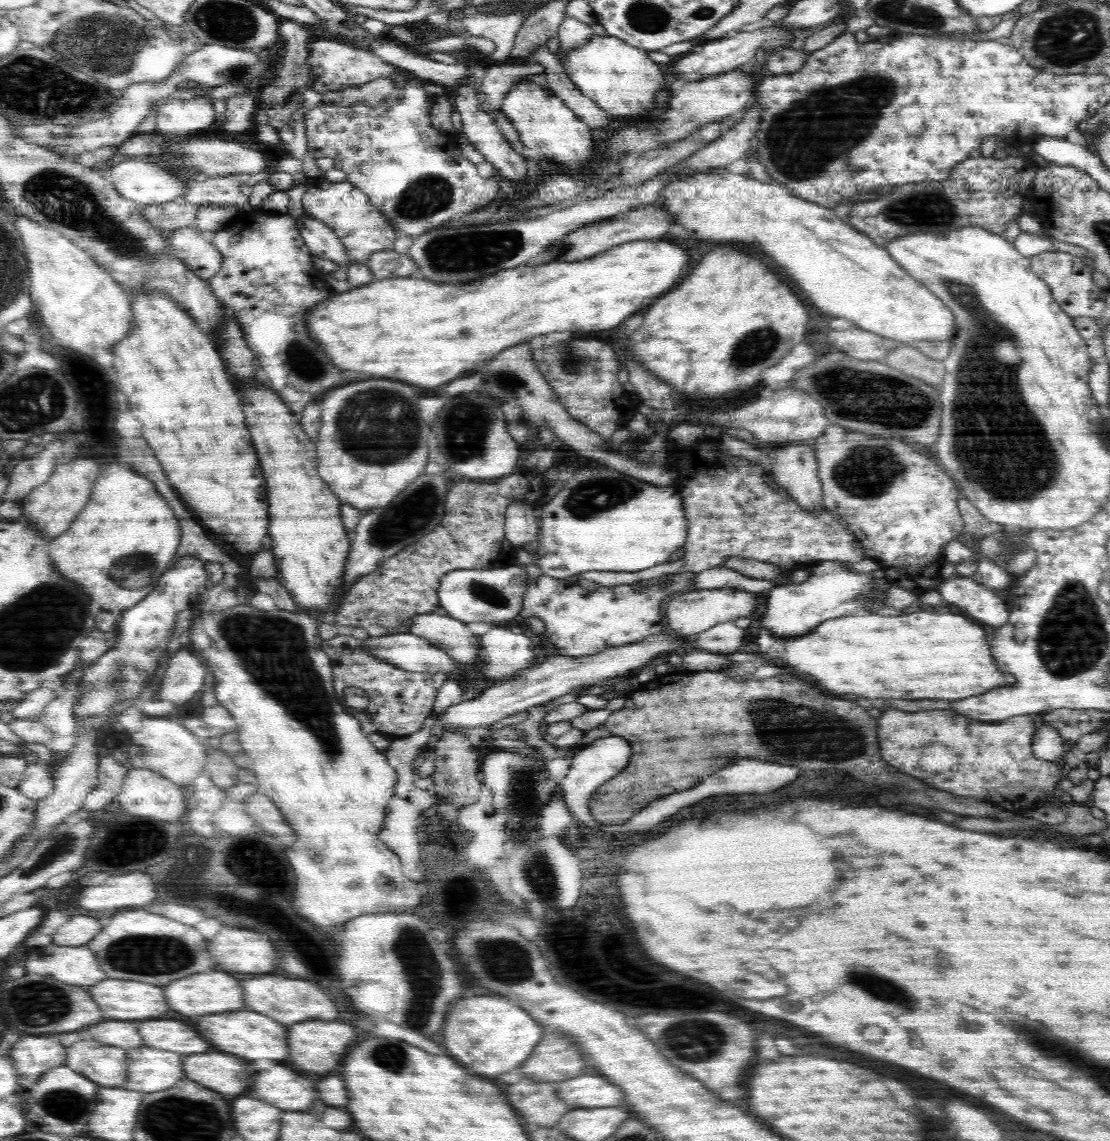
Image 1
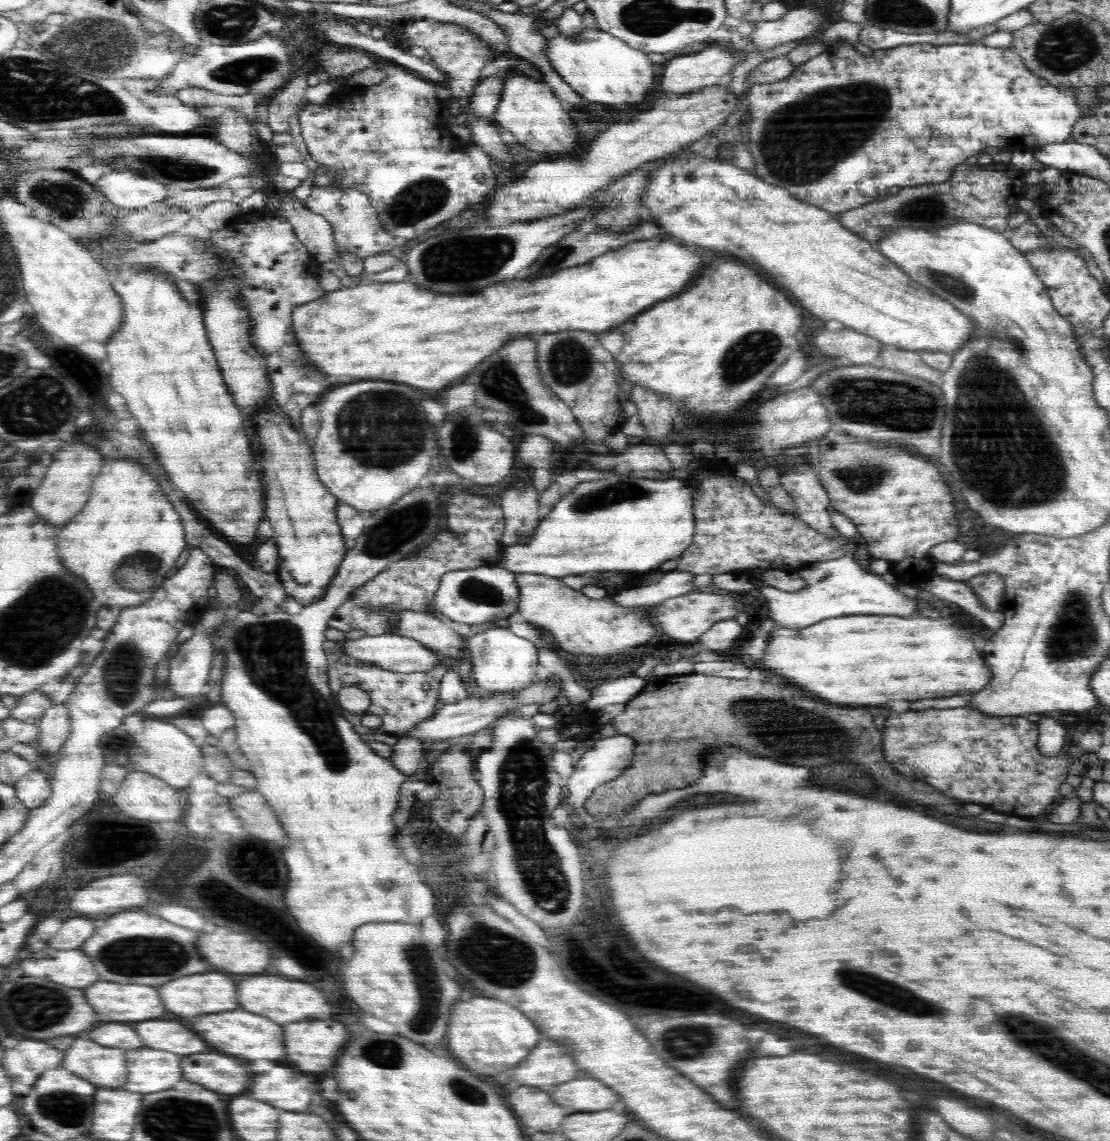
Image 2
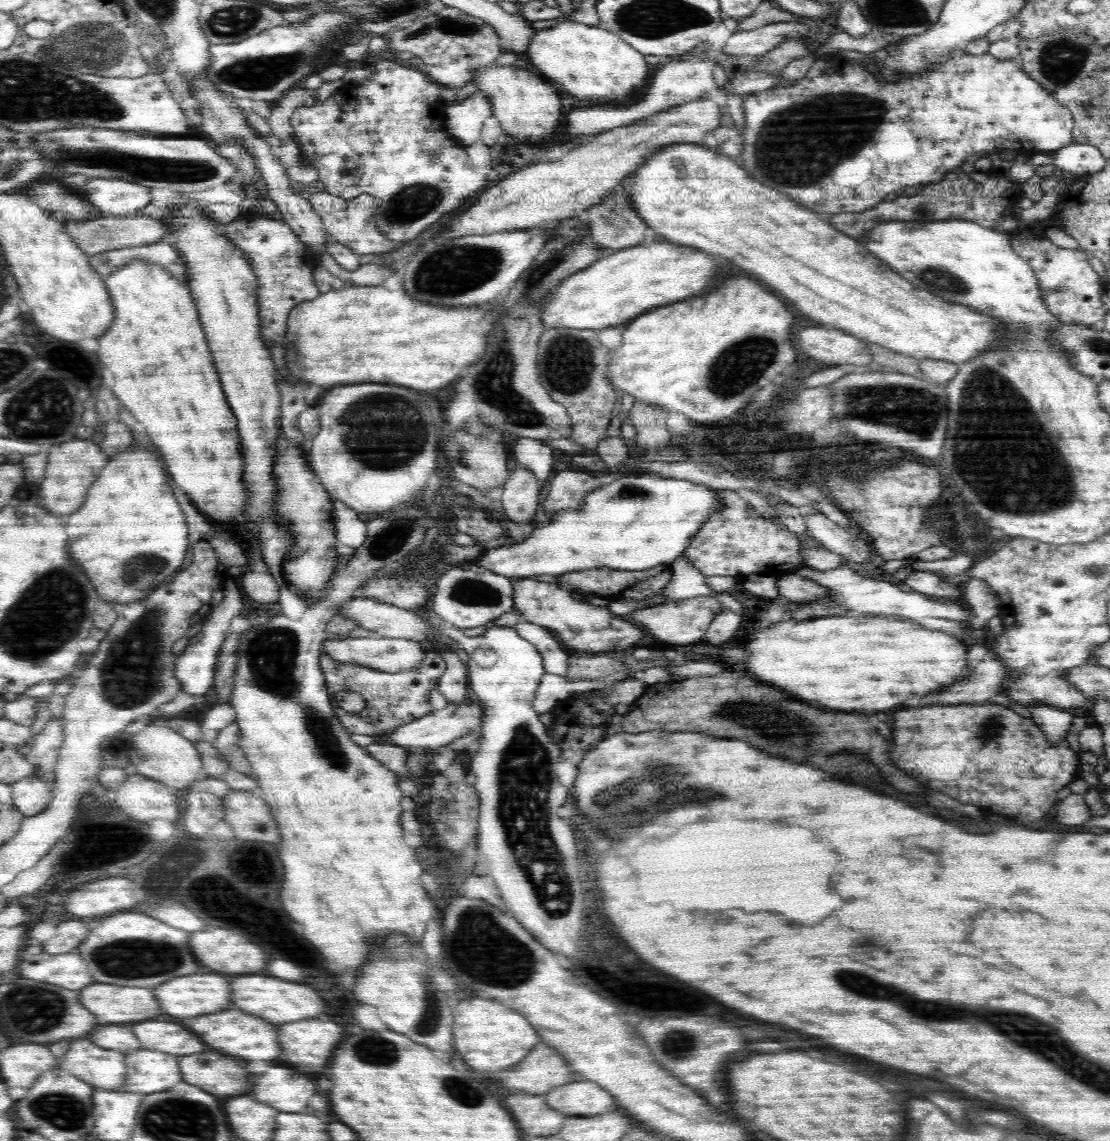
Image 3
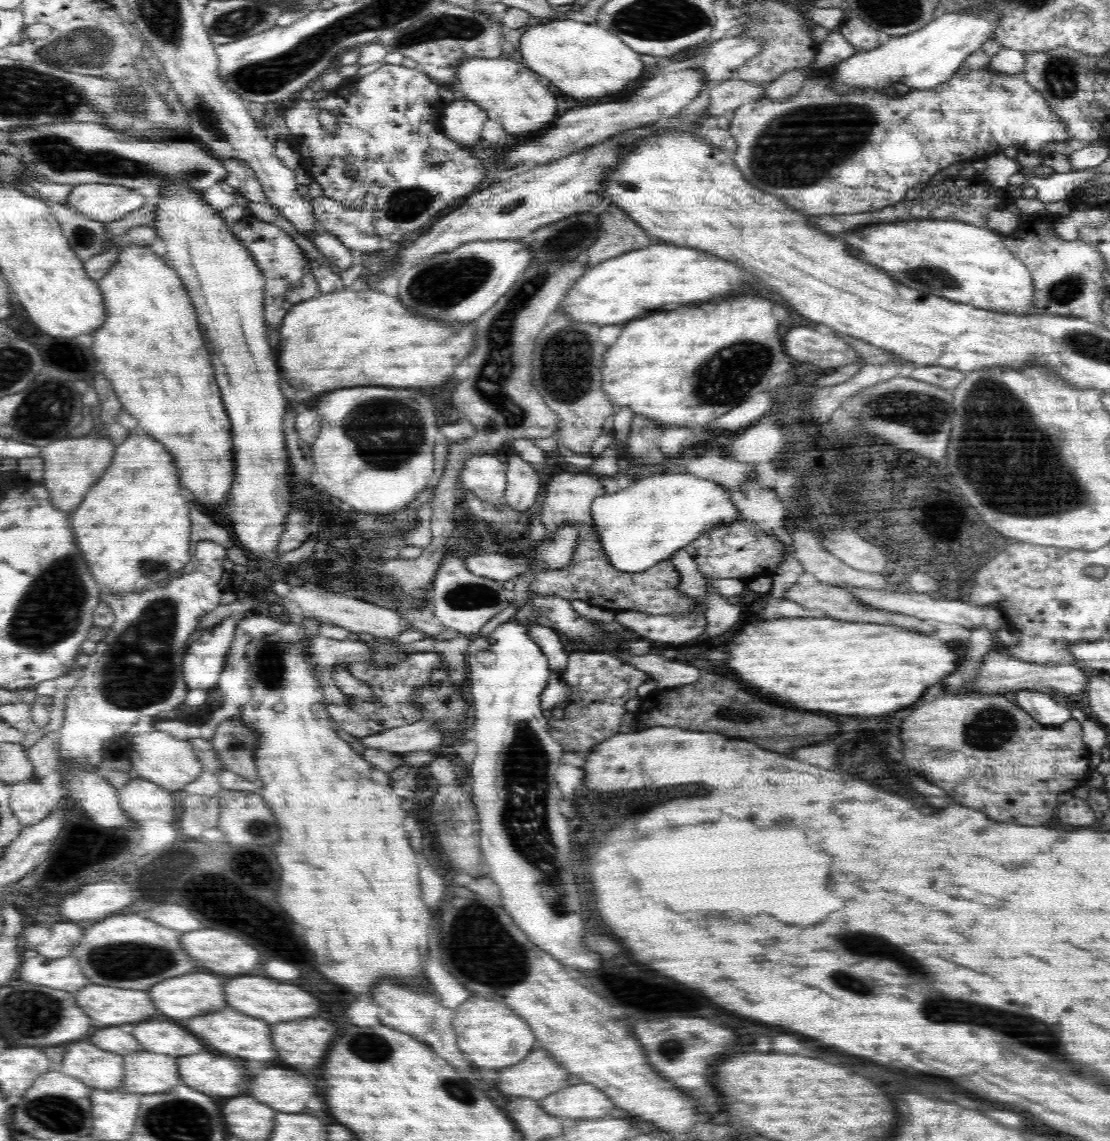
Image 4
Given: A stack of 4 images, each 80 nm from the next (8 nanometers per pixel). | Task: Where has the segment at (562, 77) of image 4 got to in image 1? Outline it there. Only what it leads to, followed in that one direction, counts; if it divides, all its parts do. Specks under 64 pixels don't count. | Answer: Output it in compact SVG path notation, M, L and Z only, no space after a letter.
M594 35L588 44L570 49L561 58L561 65L584 96L591 98L610 116L628 120L658 110L658 104L650 100L656 98L666 78L660 64L648 56L650 54L646 54L645 50L630 46L619 38Z

